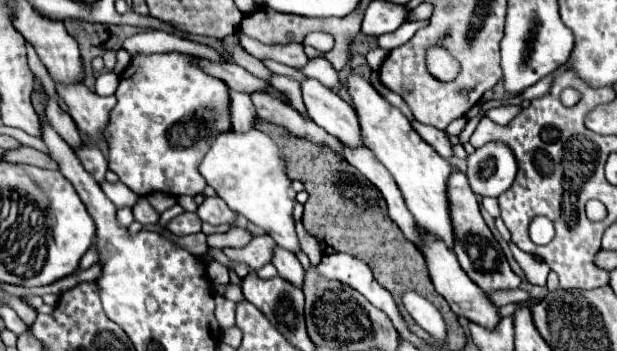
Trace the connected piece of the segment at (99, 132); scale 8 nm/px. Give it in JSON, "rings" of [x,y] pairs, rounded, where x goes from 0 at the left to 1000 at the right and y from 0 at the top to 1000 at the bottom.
{"rings":[[[135,236],[131,242],[89,242],[92,265],[109,299],[112,328],[147,402],[173,402],[170,373],[173,339],[180,311],[186,305],[190,282],[186,271],[164,276],[157,265],[147,265]]]}

